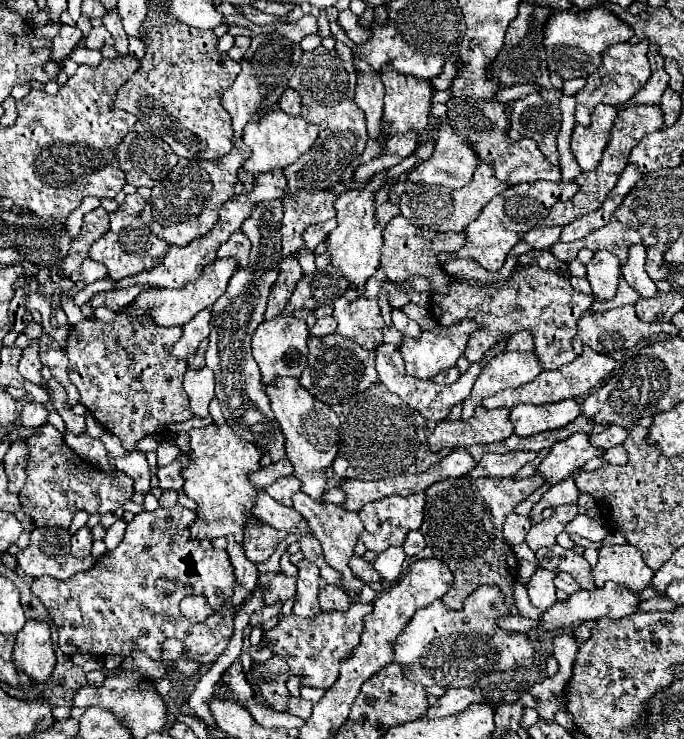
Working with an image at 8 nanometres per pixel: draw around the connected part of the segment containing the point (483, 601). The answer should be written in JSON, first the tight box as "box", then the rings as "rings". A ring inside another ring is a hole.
{"box":[393,586,533,690],"rings":[[[481,586],[477,588],[463,604],[461,612],[453,612],[451,608],[445,608],[439,600],[433,604],[421,608],[415,612],[411,622],[405,626],[405,630],[397,636],[393,642],[393,662],[403,668],[403,676],[413,680],[421,686],[441,686],[445,690],[449,688],[461,688],[471,686],[477,678],[495,672],[495,670],[513,670],[513,668],[527,668],[533,662],[533,644],[517,632],[503,632],[495,624],[495,616],[507,614],[509,610],[503,604],[503,596],[499,588]]]}

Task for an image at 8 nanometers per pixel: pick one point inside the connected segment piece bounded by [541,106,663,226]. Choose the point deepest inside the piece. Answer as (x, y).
(631, 124)

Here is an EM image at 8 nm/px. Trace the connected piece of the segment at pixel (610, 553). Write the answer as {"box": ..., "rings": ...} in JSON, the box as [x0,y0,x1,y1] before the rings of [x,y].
{"box":[593,544,655,592],"rings":[[[629,544],[599,548],[599,562],[593,568],[597,586],[613,580],[631,592],[645,590],[651,584],[653,574],[655,572],[649,570],[643,562],[641,552]]]}

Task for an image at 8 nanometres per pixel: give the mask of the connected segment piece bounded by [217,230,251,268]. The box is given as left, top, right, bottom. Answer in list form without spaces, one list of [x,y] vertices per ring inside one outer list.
[[[237,230],[225,244],[221,244],[221,248],[217,250],[217,258],[237,258],[239,260],[239,268],[245,268],[247,260],[249,260],[249,250],[251,250],[251,244],[249,244],[249,238]]]

